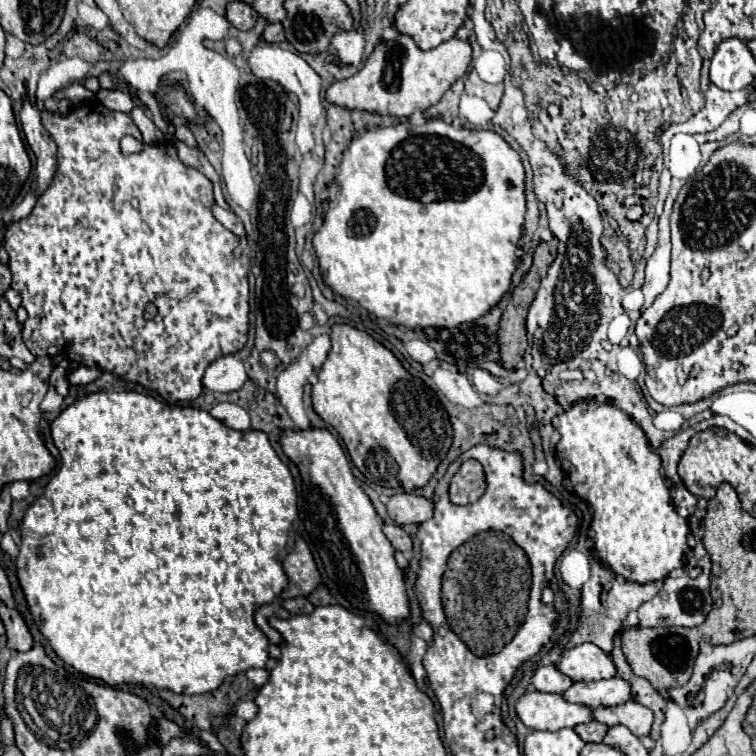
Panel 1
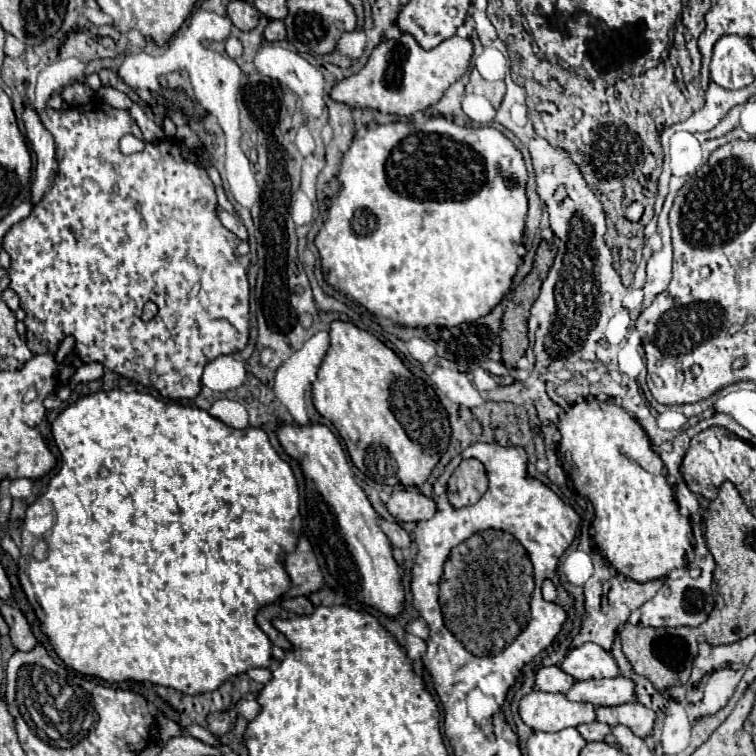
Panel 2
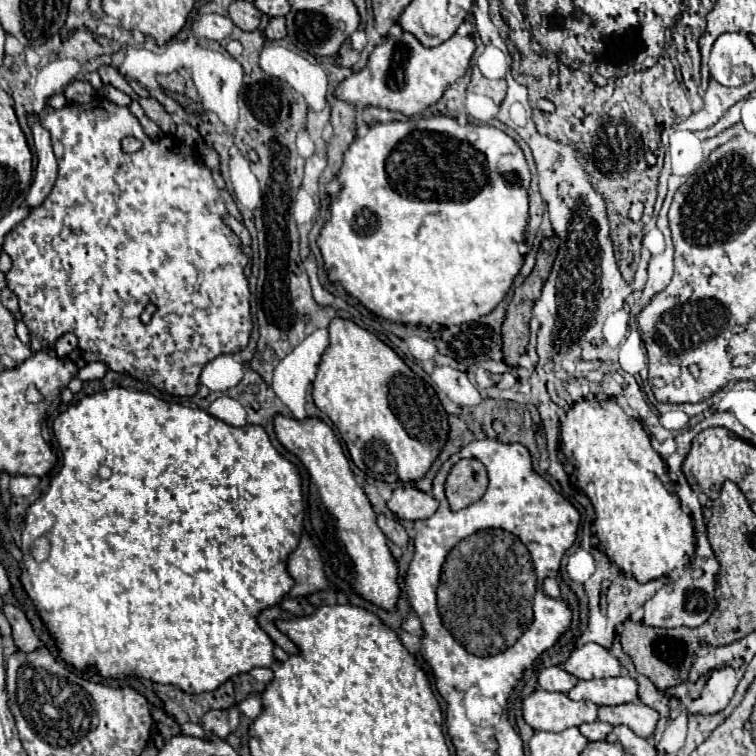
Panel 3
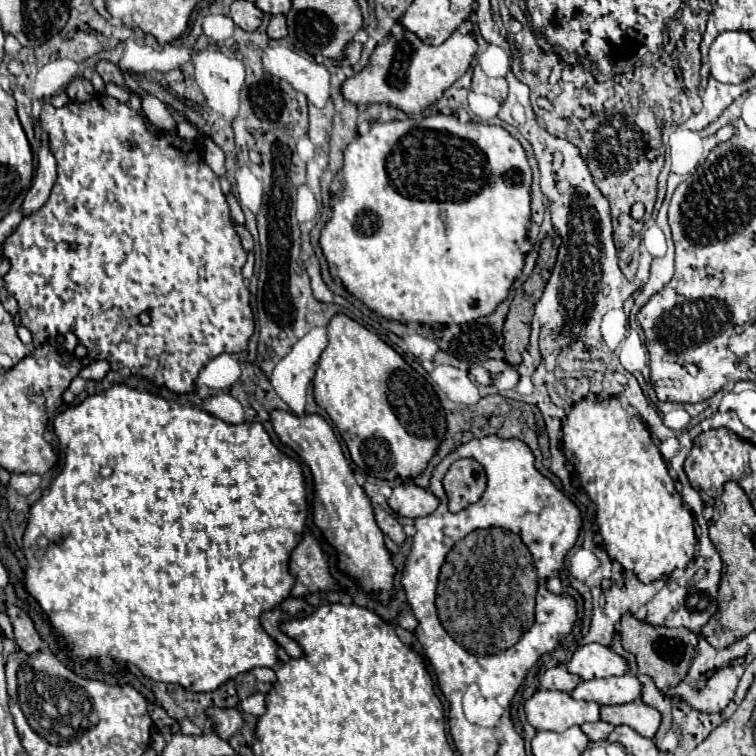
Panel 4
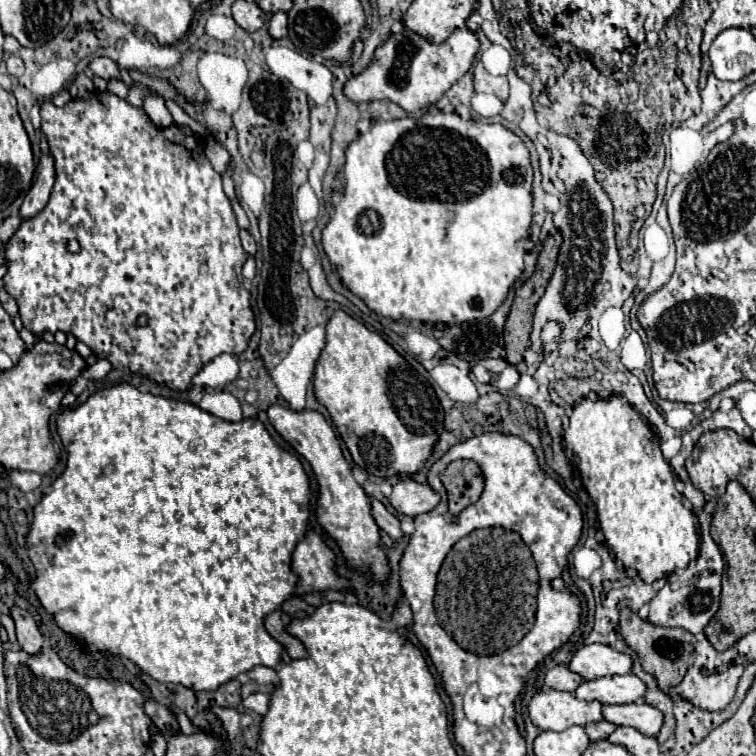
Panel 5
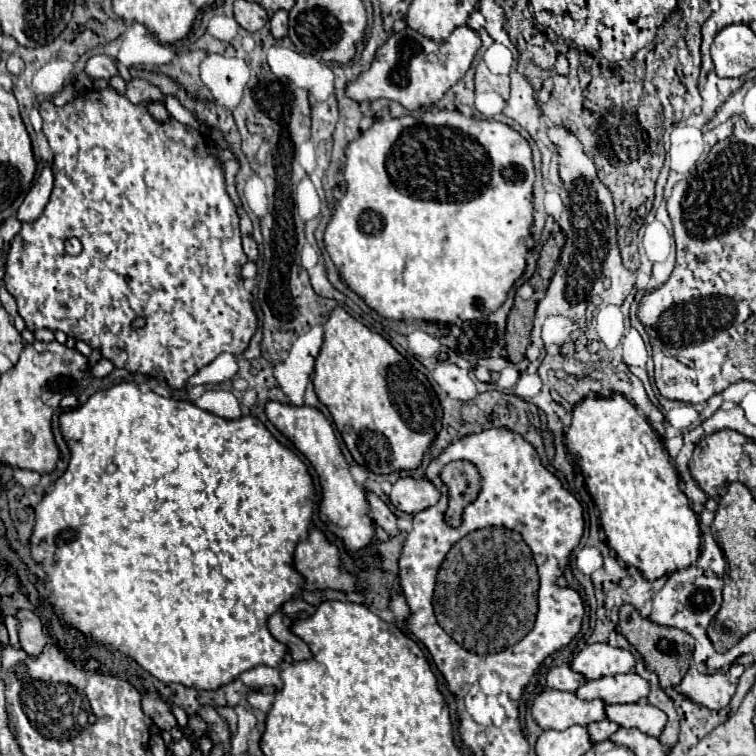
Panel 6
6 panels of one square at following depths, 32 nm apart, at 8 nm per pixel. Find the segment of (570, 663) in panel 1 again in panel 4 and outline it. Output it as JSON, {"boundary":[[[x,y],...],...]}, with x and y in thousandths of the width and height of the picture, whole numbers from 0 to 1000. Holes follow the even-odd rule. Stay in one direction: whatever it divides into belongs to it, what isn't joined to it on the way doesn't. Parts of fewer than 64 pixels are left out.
{"boundary":[[[775,852],[757,865],[749,878],[749,886],[767,894],[770,899],[783,899],[802,894],[823,894],[831,881],[825,870],[812,865],[807,857],[796,852]]]}

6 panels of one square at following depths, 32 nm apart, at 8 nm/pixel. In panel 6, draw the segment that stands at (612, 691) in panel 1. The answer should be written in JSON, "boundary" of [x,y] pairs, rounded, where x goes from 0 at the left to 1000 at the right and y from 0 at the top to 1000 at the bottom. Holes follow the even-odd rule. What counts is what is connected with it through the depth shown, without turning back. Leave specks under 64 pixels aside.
{"boundary":[[[839,889],[799,894],[791,899],[772,902],[762,921],[770,926],[794,923],[799,931],[828,931],[828,929],[847,929],[857,921],[857,902]]]}

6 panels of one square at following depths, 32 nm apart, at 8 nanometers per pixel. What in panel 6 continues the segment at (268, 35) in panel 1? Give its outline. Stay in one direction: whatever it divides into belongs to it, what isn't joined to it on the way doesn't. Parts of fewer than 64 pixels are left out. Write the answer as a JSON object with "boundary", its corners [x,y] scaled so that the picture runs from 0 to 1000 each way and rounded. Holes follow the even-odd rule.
{"boundary":[[[365,16],[357,24],[357,42],[362,50],[376,50],[381,45],[381,16]]]}

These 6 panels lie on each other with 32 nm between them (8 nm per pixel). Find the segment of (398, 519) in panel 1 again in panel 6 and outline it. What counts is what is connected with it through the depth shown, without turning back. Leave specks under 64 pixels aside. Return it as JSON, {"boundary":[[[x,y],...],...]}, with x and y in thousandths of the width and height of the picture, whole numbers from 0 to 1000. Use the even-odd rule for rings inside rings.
{"boundary":[[[526,632],[526,638],[519,643],[516,664],[524,675],[537,680],[558,677],[569,669],[574,669],[582,661],[579,648],[566,635],[550,635],[550,632]]]}

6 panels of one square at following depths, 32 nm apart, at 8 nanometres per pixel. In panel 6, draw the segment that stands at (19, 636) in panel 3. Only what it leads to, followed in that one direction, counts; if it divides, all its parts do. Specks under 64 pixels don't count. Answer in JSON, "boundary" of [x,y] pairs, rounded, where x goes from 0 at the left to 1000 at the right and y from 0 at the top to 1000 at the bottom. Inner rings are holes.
{"boundary":[[[21,807],[19,815],[24,820],[24,841],[26,841],[29,860],[42,868],[50,868],[61,852],[58,825],[40,807]]]}

